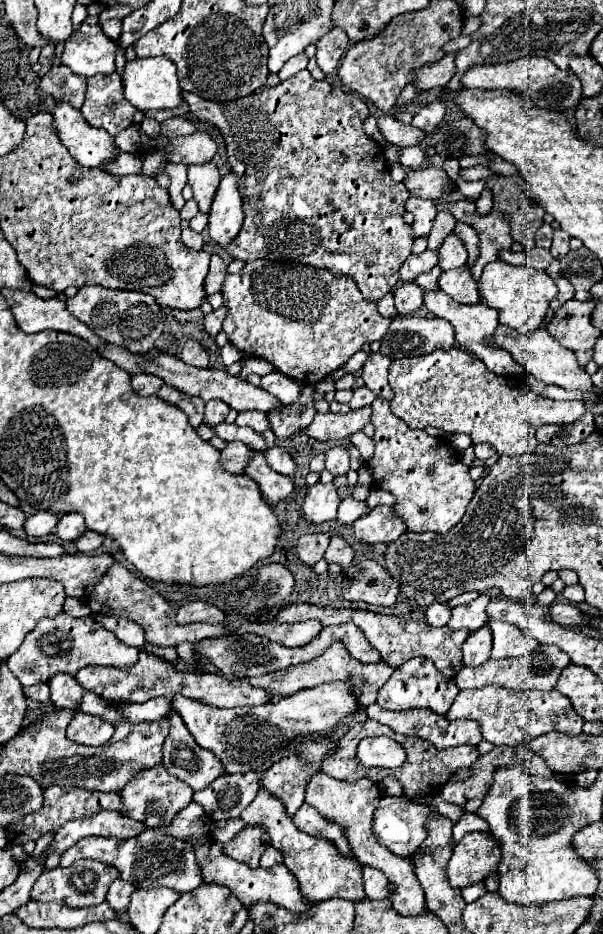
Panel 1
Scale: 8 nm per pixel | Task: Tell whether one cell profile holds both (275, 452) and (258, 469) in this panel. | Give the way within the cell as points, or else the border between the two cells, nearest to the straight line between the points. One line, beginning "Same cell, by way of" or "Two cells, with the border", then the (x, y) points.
Two cells, with the border (264, 454), (266, 461), (268, 462), (268, 465), (270, 465), (270, 467), (274, 471), (276, 471), (276, 473), (281, 473), (282, 475), (293, 477)

